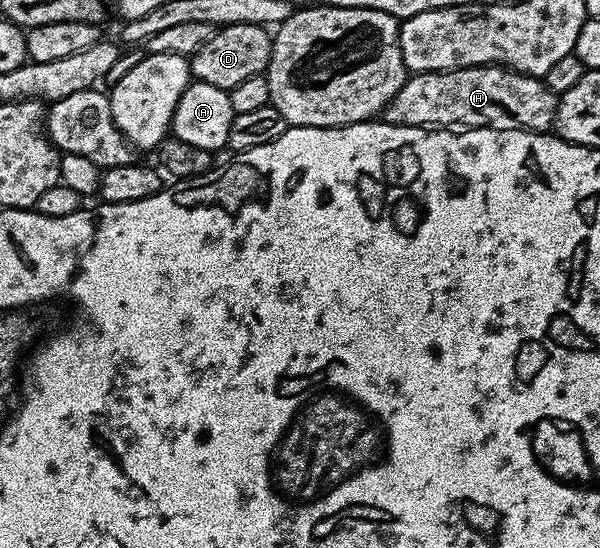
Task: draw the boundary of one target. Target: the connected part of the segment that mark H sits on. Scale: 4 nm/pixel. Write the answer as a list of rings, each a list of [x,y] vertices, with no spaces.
[[[479,65],[451,69],[441,73],[414,73],[394,95],[382,114],[390,125],[419,125],[421,127],[467,127],[470,129],[529,129],[543,133],[553,128],[556,120],[558,95],[544,85],[543,80],[528,73],[516,73],[503,65]]]

